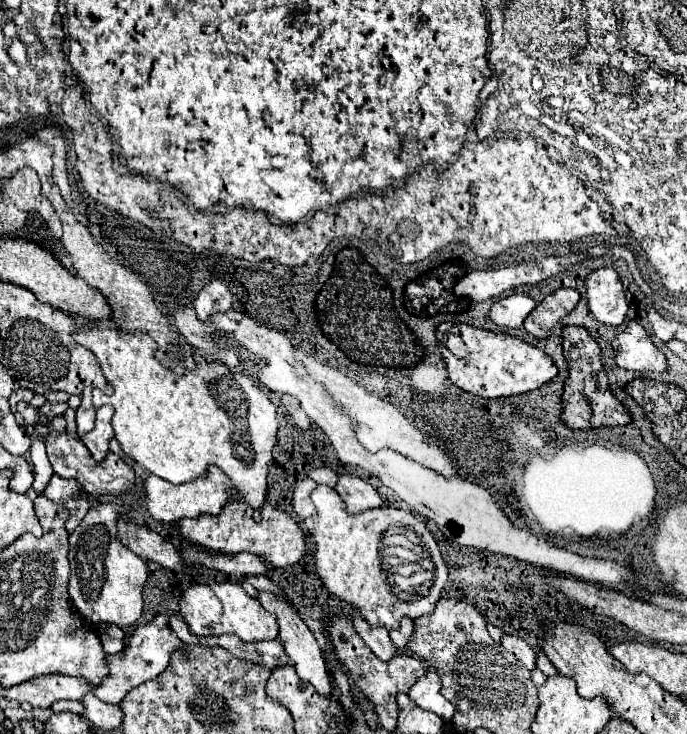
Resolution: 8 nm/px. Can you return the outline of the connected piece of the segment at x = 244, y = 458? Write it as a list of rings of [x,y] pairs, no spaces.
[[[82,325],[74,333],[74,341],[78,345],[84,345],[98,357],[108,383],[112,383],[114,387],[112,395],[106,395],[96,389],[94,407],[114,407],[114,437],[118,439],[128,457],[132,457],[140,467],[144,467],[152,475],[158,475],[166,481],[194,481],[206,471],[208,465],[218,465],[232,479],[242,499],[250,507],[254,507],[254,519],[260,519],[258,509],[264,503],[268,463],[272,461],[272,447],[276,445],[278,437],[276,417],[268,419],[268,415],[260,413],[260,407],[248,409],[248,417],[240,417],[240,429],[236,429],[236,425],[232,425],[232,417],[228,417],[228,413],[224,413],[224,409],[220,409],[220,405],[212,401],[212,393],[208,393],[208,377],[202,377],[202,361],[196,363],[196,371],[186,371],[186,375],[180,377],[166,369],[160,361],[156,361],[156,343],[144,333],[124,333],[118,329]]]

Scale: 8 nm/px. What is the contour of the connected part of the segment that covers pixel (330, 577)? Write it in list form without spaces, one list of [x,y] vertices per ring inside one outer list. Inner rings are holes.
[[[318,485],[312,491],[312,501],[316,513],[304,521],[304,527],[316,541],[316,569],[330,593],[346,603],[354,603],[372,627],[386,627],[388,631],[396,629],[402,617],[416,619],[432,613],[448,579],[448,569],[432,533],[428,547],[428,527],[424,521],[410,511],[394,507],[352,515],[344,511],[342,497],[328,485]],[[428,557],[430,571],[426,567]]]

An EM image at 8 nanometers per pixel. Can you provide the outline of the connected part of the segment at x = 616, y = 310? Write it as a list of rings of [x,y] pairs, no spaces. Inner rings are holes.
[[[604,267],[592,271],[586,277],[586,291],[588,291],[588,307],[600,323],[606,325],[624,323],[628,313],[628,303],[616,269]]]

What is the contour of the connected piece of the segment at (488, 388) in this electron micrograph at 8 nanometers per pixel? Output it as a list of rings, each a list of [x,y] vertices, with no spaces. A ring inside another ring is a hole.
[[[442,323],[436,329],[442,357],[448,365],[448,375],[458,387],[480,397],[502,397],[520,395],[538,389],[558,377],[558,367],[538,347],[506,335],[486,329],[478,329],[466,323]]]

